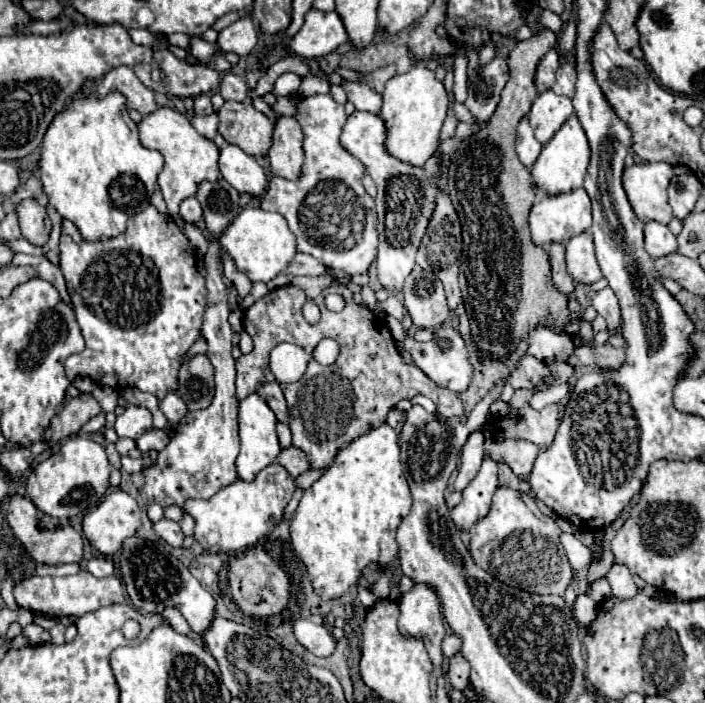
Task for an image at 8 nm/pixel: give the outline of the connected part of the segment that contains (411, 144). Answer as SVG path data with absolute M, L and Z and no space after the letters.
M413 64L407 74L393 76L385 84L379 116L387 126L387 152L401 162L423 168L439 146L439 132L447 114L447 92L443 82L425 64Z

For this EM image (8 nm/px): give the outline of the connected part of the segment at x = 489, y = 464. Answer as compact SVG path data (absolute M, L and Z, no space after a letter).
M485 456L479 474L463 490L463 500L451 510L451 518L461 532L469 532L487 514L497 486L497 462Z

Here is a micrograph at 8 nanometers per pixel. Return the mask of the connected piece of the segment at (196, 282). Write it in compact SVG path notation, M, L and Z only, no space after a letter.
M149 206L147 210L143 210L141 214L131 216L127 221L127 228L123 234L115 236L115 238L105 238L105 240L97 240L97 242L73 242L69 236L61 236L59 242L59 250L61 250L61 260L59 260L59 268L65 276L67 282L67 292L71 296L73 308L75 308L75 316L81 328L81 334L85 338L85 350L81 354L73 354L65 360L65 374L67 378L73 382L77 376L89 376L93 382L103 384L103 386L111 386L113 390L123 390L127 386L139 388L141 392L149 392L153 396L157 396L159 400L163 400L169 392L177 390L177 370L181 366L181 360L185 356L185 352L193 346L193 342L201 336L201 324L203 324L203 314L205 314L205 278L197 272L195 268L195 254L193 248L187 240L187 236L179 230L179 226L173 222L173 218L169 214L161 214L157 212L155 206Z

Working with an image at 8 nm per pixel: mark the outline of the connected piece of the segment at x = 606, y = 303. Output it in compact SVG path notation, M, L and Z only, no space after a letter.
M603 288L593 296L593 308L607 320L609 332L615 334L617 326L621 324L621 310L619 310L619 300L611 288Z

